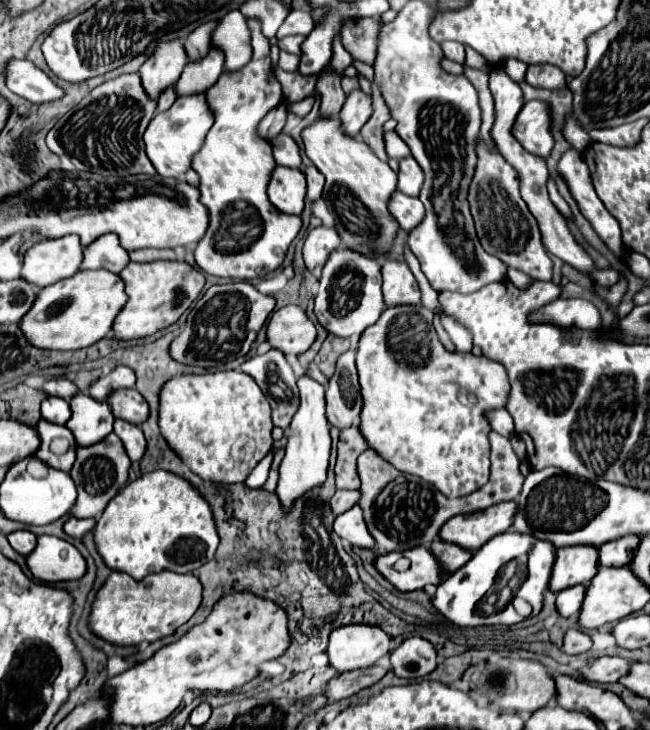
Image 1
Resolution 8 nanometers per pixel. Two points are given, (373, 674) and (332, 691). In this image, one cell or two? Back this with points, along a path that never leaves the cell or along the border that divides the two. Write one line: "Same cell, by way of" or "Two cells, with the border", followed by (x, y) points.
Same cell, by way of (352, 677)

